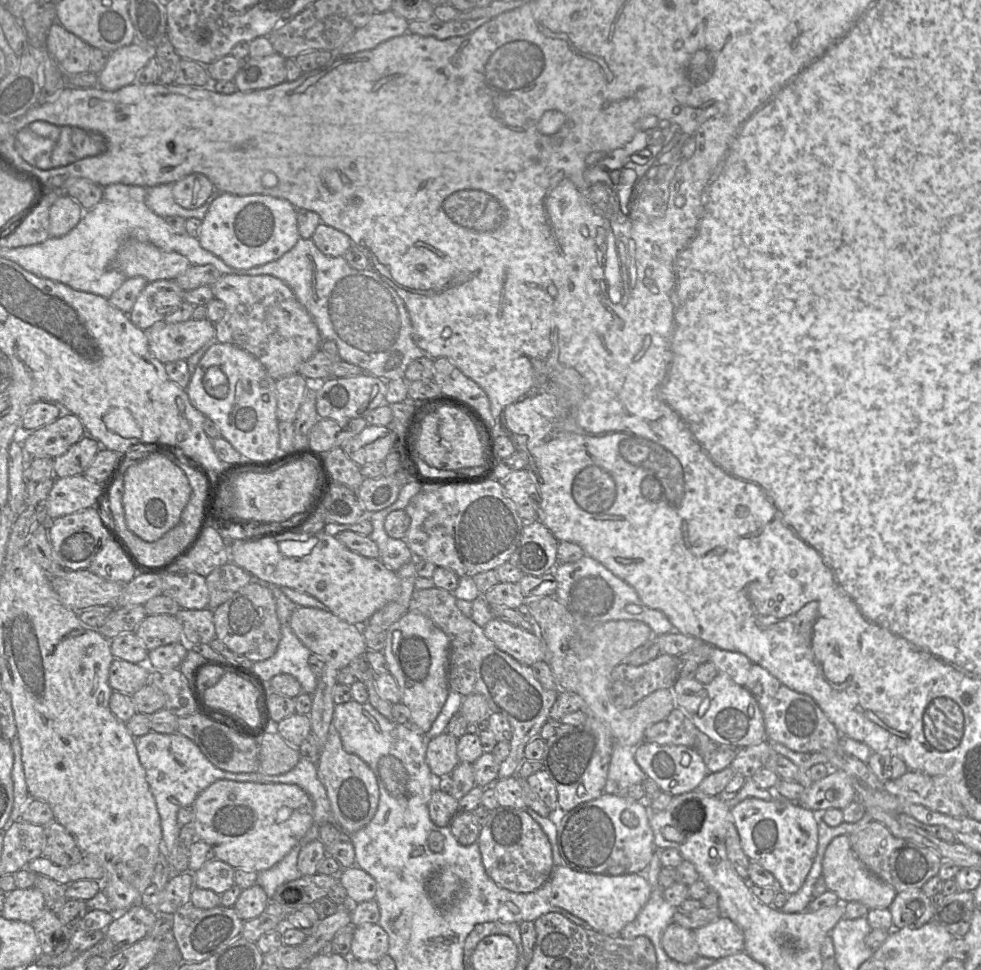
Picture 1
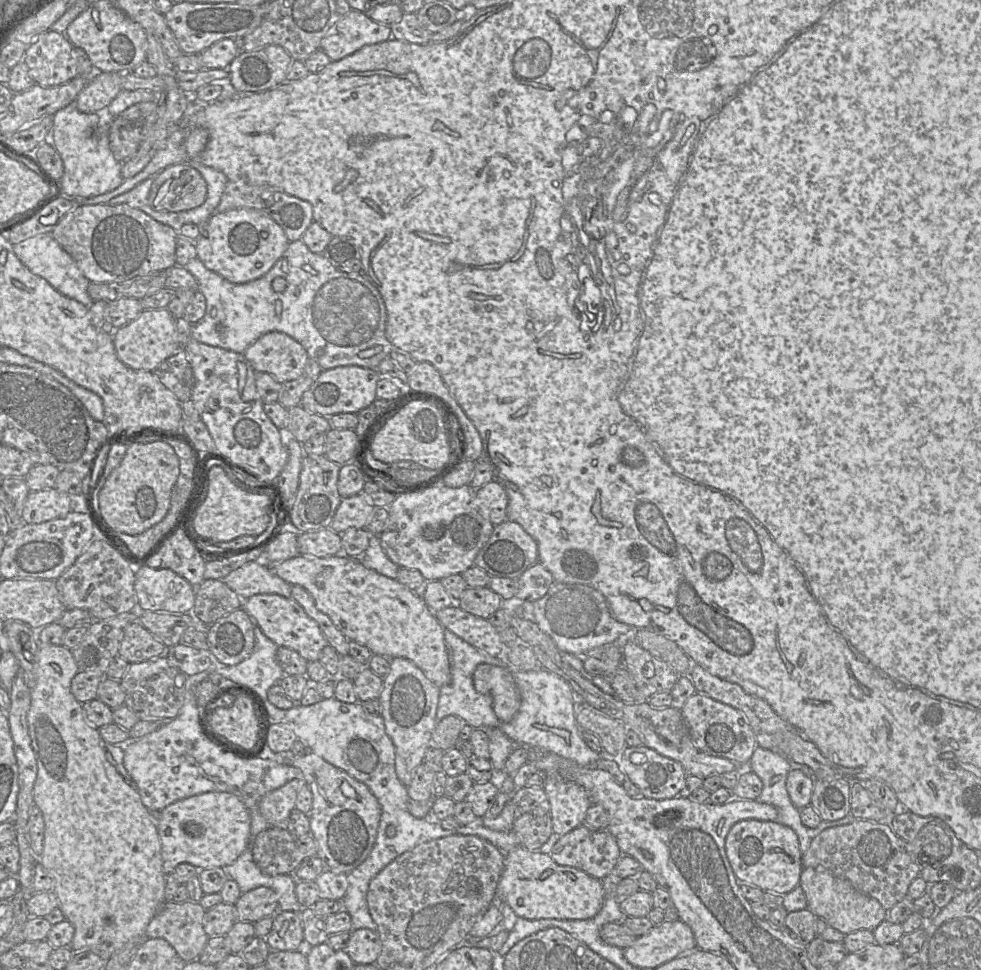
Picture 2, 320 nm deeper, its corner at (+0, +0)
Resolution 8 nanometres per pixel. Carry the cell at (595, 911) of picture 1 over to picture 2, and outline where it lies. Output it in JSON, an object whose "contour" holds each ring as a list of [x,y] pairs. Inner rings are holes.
{"contour":[[[518,846],[504,855],[496,902],[508,905],[517,917],[529,920],[585,920],[600,911],[603,900],[601,880],[574,867],[561,866],[549,854]]]}

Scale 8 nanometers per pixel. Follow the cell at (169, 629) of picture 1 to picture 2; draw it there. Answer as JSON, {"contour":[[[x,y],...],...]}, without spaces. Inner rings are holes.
{"contour":[[[136,620],[125,627],[118,655],[128,663],[138,663],[163,656],[166,648],[160,640]]]}

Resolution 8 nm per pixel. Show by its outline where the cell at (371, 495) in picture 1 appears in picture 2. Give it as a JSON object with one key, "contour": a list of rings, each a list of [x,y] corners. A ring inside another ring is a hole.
{"contour":[[[363,493],[342,498],[329,528],[337,533],[349,528],[365,528],[374,509],[375,506]]]}

